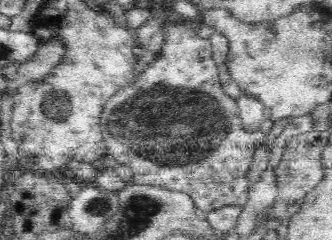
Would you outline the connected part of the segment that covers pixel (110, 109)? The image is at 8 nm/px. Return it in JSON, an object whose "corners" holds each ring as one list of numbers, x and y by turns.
{"corners":[[185,25,177,26,168,32,164,47,157,56,153,57,147,68,135,76,135,83,128,88,121,89,120,92,117,92,116,96,113,96,108,101,108,104,105,104,99,127,106,144,107,153,115,156,119,164,131,167,135,176,131,184,165,187,167,190,184,192,193,199,194,204,199,210,209,213,217,210,217,208,223,208,223,206,237,205,242,207,247,202,248,192,253,183,247,177,250,163,254,159,254,153,259,143,264,142,267,135,260,131,253,133,245,131,242,125,243,121,239,117,237,102,222,92,221,82,218,79,218,65,213,60,213,51,209,39,202,39,197,33,197,30,187,30]]}

